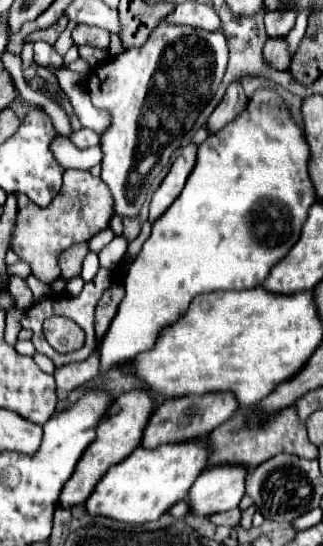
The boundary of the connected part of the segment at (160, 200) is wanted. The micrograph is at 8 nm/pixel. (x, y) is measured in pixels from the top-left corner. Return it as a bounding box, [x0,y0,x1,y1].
[149,143,197,223]

